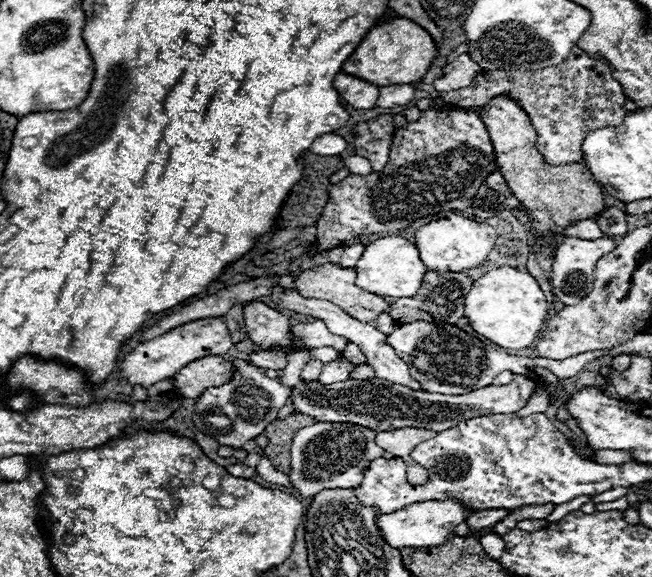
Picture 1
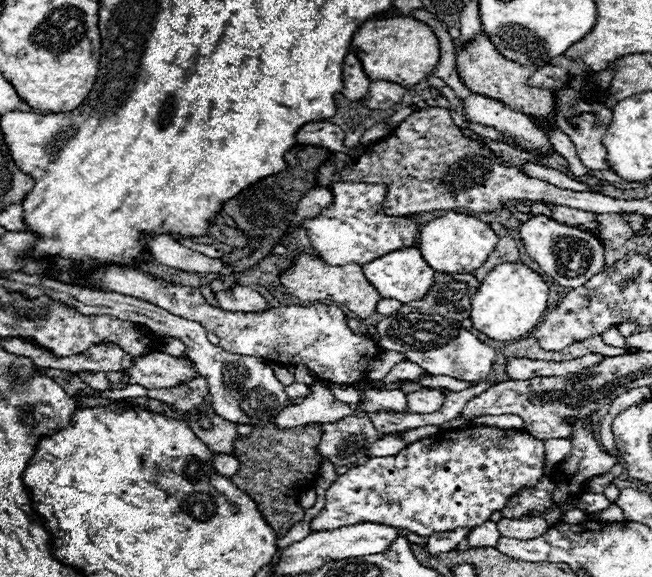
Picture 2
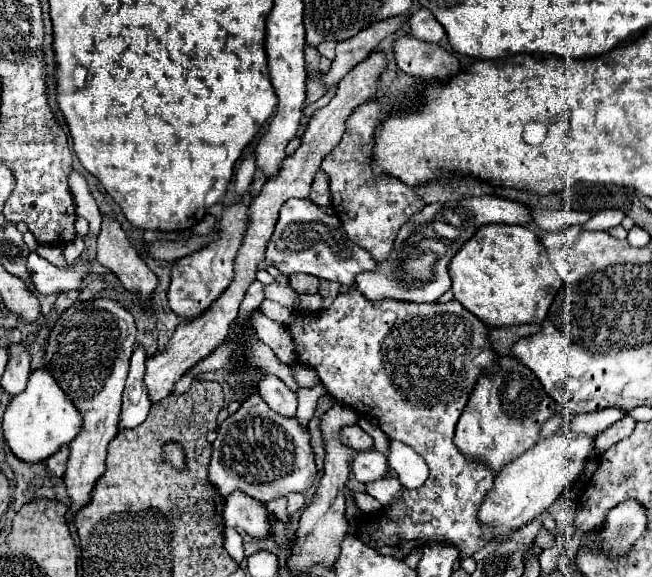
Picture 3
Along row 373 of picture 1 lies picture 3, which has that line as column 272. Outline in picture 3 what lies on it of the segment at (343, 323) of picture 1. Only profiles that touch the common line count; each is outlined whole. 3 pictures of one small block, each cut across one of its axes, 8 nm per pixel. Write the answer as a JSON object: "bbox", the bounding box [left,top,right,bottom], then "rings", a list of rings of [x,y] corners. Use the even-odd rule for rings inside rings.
{"bbox":[258,376,296,416],"rings":[[[264,376],[258,384],[260,398],[282,416],[294,416],[296,414],[296,394],[278,378],[278,376]]]}

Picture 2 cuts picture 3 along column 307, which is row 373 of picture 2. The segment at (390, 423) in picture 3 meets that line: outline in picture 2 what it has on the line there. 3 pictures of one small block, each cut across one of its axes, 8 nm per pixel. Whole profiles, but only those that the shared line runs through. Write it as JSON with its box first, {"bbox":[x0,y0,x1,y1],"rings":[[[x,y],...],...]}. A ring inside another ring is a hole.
{"bbox":[92,268,376,384],"rings":[[[100,268],[92,274],[92,280],[98,282],[106,292],[120,292],[126,296],[150,300],[152,304],[172,312],[174,316],[200,322],[208,332],[212,330],[220,338],[220,348],[240,356],[254,356],[272,360],[284,366],[302,364],[312,370],[314,376],[322,380],[330,380],[334,384],[356,384],[366,378],[366,368],[376,356],[376,344],[366,338],[354,334],[344,318],[344,312],[336,306],[314,304],[314,306],[282,306],[270,308],[264,314],[242,314],[242,312],[226,312],[210,306],[200,290],[164,284],[158,276],[146,274],[138,268]]]}

